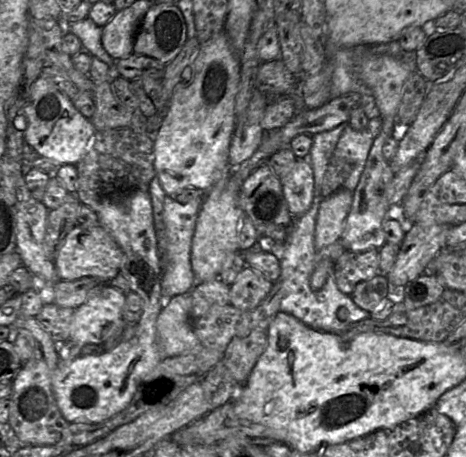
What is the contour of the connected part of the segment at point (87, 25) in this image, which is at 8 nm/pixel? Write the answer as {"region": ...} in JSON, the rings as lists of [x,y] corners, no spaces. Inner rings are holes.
{"region":[[[85,18],[77,23],[66,27],[65,33],[76,35],[86,51],[92,57],[97,57],[112,70],[115,60],[109,56],[101,43],[102,28],[97,26],[90,18]]]}

